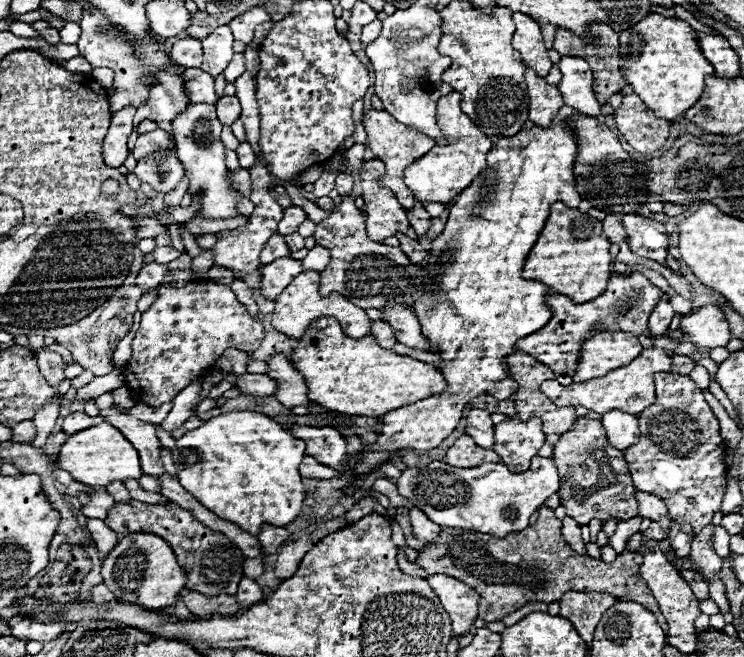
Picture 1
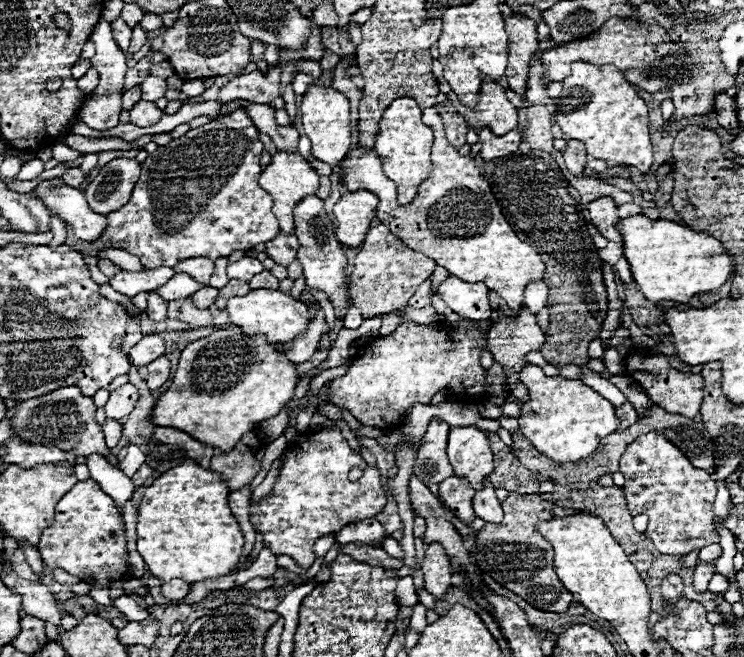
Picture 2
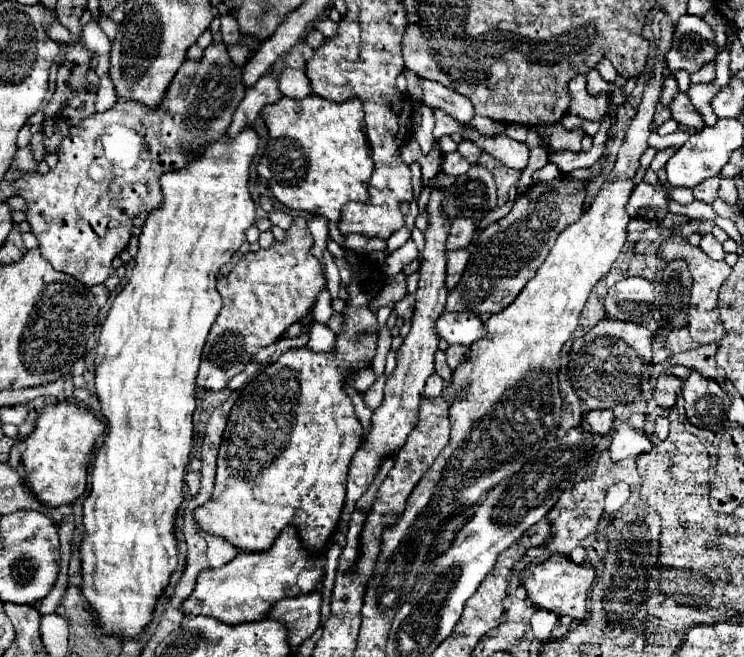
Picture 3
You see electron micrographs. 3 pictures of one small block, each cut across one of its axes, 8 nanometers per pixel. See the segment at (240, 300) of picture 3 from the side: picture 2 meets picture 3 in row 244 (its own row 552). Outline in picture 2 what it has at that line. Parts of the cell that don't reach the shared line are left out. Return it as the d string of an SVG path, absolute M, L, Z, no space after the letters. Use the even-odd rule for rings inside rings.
M332 424L298 434L298 438L286 446L284 462L272 490L260 502L250 502L250 522L254 530L262 534L264 546L276 556L286 554L298 566L310 568L316 560L312 544L318 538L336 534L352 522L374 518L384 510L386 502L388 496L380 484L378 466L368 466L364 458L350 448L342 430ZM352 466L364 470L358 482L348 480Z

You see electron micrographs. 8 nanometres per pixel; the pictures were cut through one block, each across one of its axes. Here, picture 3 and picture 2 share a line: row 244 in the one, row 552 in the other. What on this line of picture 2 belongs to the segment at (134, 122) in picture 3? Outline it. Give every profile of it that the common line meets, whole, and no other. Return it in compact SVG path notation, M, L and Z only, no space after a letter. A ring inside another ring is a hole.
M96 480L78 482L58 506L52 526L42 532L38 552L46 566L62 568L68 574L80 576L88 584L112 586L130 578L124 526L114 500L104 494Z

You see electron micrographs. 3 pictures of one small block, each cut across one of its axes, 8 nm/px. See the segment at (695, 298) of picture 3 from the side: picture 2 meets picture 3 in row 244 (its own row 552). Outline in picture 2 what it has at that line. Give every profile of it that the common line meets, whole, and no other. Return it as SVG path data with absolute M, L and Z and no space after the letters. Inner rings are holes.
M648 432L638 436L626 450L626 454L620 460L620 472L626 478L624 494L626 494L626 504L628 512L632 516L636 514L646 514L650 518L646 536L654 542L656 550L668 556L686 556L694 550L700 550L708 544L720 542L720 534L712 524L714 518L714 498L716 498L716 482L710 478L706 470L700 470L690 464L690 460L674 446L670 444L662 434Z

